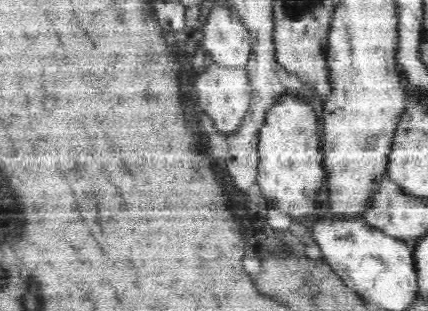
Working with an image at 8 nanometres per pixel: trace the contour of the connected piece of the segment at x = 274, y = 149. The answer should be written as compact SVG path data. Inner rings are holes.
M291 92L284 102L279 102L270 113L259 136L257 178L260 192L268 200L268 206L290 216L294 222L302 222L315 212L316 198L324 184L323 154L318 136L318 118L304 95Z

